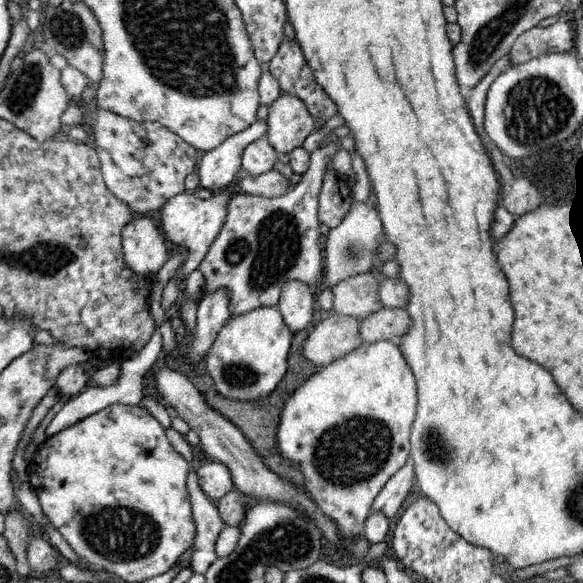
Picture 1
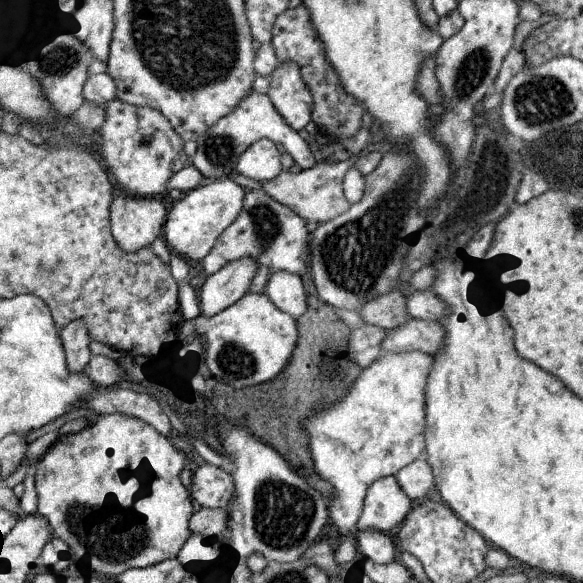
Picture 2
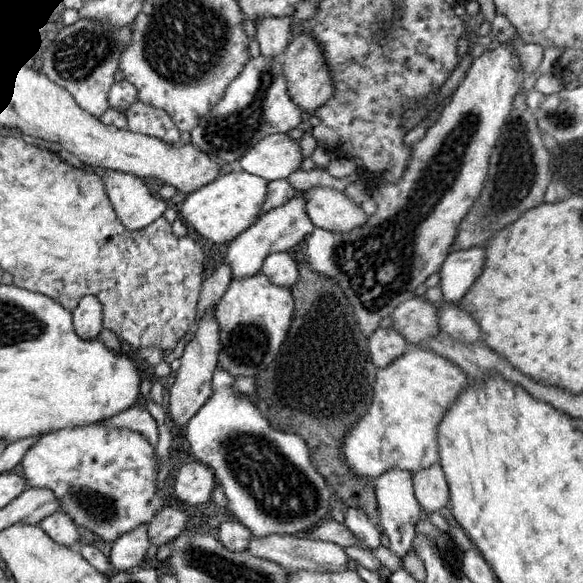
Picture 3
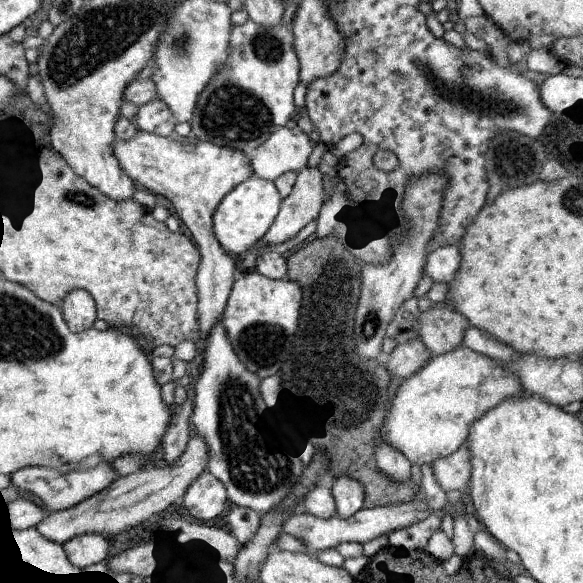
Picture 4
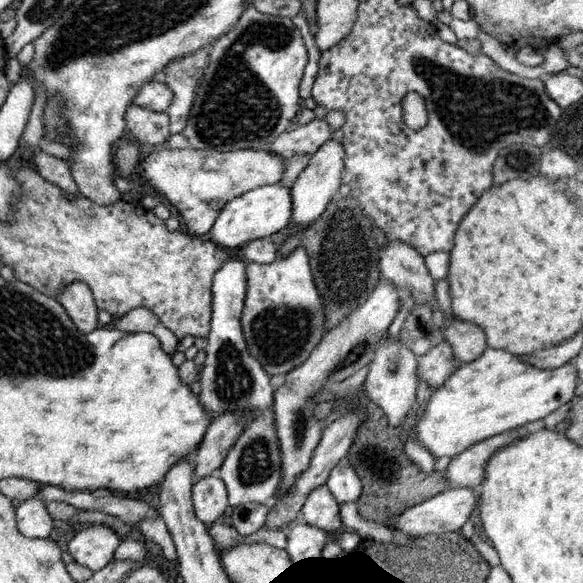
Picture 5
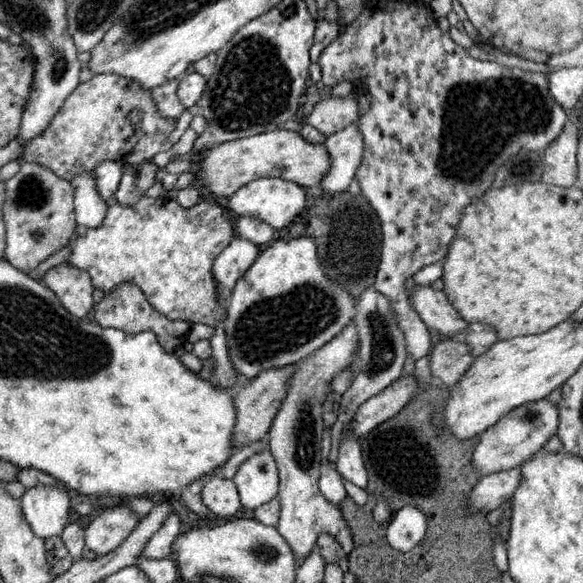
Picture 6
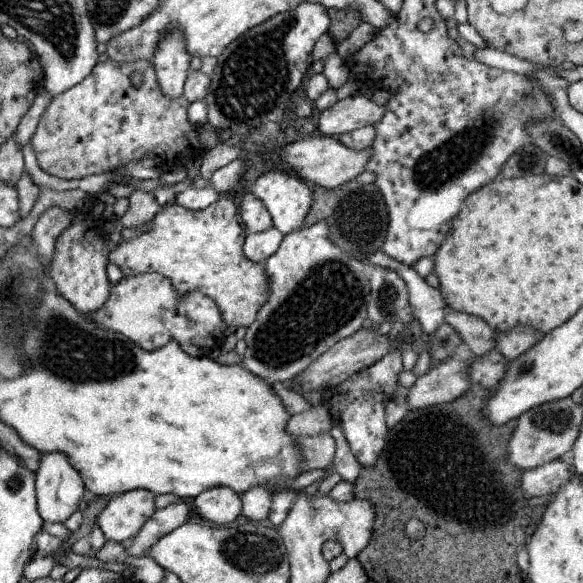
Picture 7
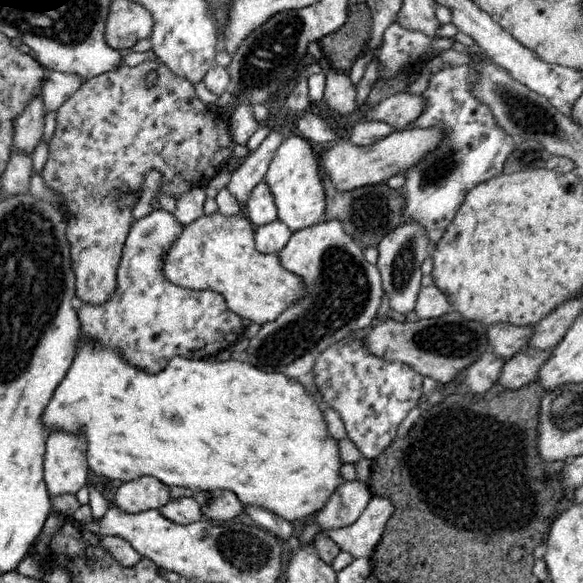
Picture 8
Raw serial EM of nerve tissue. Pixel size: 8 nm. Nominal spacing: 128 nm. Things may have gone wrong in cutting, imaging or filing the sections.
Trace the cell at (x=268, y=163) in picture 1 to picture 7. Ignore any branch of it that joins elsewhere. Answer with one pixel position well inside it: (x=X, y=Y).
(x=357, y=111)

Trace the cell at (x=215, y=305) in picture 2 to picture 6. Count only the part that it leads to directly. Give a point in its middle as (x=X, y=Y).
(x=346, y=151)

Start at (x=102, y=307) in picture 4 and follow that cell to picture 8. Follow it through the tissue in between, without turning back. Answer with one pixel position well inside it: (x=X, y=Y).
(x=216, y=254)

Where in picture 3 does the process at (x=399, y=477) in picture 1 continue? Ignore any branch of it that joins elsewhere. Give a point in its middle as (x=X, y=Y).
(x=432, y=491)

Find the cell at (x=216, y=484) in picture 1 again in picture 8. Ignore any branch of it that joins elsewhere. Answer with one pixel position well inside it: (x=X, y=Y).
(x=222, y=505)

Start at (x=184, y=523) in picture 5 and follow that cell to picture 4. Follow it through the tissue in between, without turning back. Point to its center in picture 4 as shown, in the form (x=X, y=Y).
(x=195, y=175)

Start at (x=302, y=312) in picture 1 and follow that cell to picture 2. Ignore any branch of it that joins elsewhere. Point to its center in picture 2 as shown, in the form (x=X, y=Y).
(x=287, y=290)

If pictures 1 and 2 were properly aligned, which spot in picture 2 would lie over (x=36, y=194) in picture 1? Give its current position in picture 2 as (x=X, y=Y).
(x=28, y=197)

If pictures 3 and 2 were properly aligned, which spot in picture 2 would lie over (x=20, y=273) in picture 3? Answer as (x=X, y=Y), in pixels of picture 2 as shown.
(x=8, y=274)

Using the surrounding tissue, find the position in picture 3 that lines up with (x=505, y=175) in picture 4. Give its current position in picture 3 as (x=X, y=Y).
(x=520, y=187)

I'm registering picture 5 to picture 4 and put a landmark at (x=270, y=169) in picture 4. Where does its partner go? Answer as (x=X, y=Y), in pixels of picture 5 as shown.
(x=269, y=174)

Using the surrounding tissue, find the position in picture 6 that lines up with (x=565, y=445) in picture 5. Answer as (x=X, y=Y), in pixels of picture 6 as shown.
(x=564, y=433)

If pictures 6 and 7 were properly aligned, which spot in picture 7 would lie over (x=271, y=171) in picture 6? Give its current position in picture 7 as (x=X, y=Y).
(x=267, y=176)

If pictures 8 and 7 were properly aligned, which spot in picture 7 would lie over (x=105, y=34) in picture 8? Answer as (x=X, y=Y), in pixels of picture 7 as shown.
(x=105, y=29)

